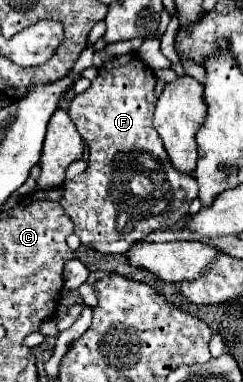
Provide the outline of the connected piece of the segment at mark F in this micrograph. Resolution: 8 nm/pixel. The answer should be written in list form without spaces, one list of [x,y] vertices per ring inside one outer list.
[[[136,53],[116,55],[108,59],[100,69],[92,85],[76,95],[68,107],[68,115],[78,127],[84,143],[88,145],[88,169],[74,181],[62,185],[62,207],[74,223],[74,233],[80,237],[82,245],[96,249],[100,253],[126,253],[132,243],[140,241],[144,235],[160,229],[172,227],[176,221],[188,215],[192,199],[198,197],[198,183],[192,175],[180,175],[170,163],[162,147],[162,141],[152,127],[152,115],[156,105],[156,75],[140,61]]]

